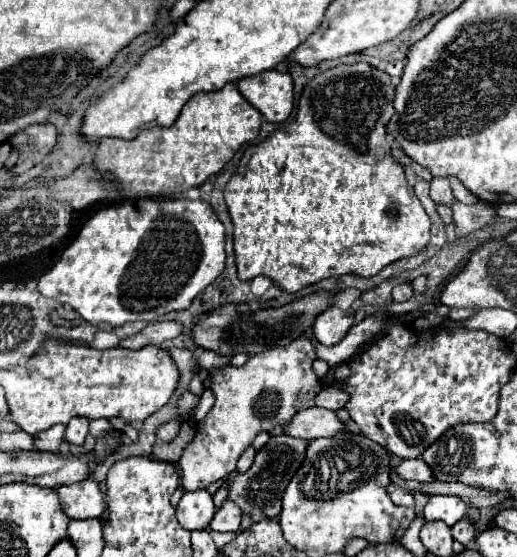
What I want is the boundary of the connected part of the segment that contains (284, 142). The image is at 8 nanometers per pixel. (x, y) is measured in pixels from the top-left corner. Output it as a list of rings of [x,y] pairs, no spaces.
[[[368,63],[338,65],[334,69],[328,69],[326,73],[322,73],[320,77],[312,79],[306,85],[306,89],[300,97],[298,113],[290,123],[286,123],[282,129],[278,129],[276,133],[272,133],[270,137],[260,141],[256,147],[246,149],[238,173],[232,175],[232,179],[228,181],[226,189],[224,189],[228,213],[234,223],[234,255],[236,255],[236,267],[238,267],[240,281],[252,281],[254,277],[264,275],[264,277],[272,279],[282,291],[298,293],[302,287],[314,285],[328,277],[338,277],[338,275],[346,275],[346,273],[360,275],[360,277],[378,275],[386,265],[390,265],[398,259],[412,257],[426,249],[426,245],[430,243],[430,219],[424,213],[420,201],[416,201],[414,191],[408,187],[402,165],[398,165],[390,157],[390,143],[386,139],[386,123],[392,117],[392,109],[394,109],[394,105],[392,105],[394,89],[396,87],[390,81],[390,77],[384,71],[370,67]]]

